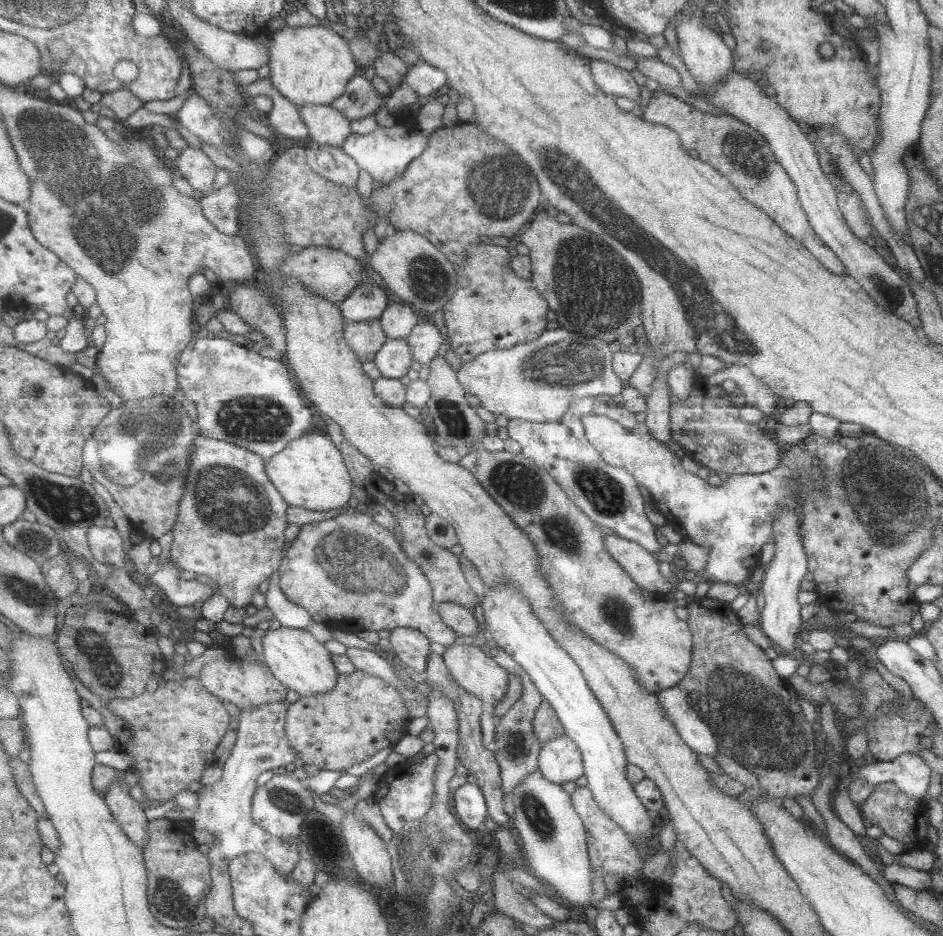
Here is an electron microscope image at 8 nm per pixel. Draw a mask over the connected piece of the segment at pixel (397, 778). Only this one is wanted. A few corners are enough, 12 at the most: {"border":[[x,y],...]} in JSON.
{"border":[[439,755],[401,762],[373,797],[393,832],[423,819],[435,802]]}

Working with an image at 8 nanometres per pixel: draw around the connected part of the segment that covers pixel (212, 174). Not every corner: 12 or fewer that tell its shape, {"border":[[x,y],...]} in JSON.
{"border":[[186,146],[173,164],[195,194],[215,191],[219,168]]}

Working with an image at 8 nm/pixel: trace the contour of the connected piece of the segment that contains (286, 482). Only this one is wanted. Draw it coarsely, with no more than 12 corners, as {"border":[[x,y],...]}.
{"border":[[307,434],[265,462],[291,506],[327,512],[353,498],[339,446]]}

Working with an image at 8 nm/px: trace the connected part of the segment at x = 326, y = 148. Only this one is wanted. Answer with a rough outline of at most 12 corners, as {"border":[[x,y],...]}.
{"border":[[310,141],[308,164],[329,181],[358,187],[361,167],[344,149]]}

